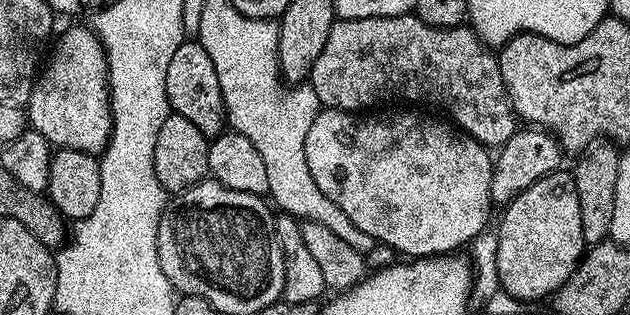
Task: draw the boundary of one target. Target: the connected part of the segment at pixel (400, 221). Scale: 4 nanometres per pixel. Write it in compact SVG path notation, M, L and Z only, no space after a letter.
M320 108L309 131L305 135L305 163L309 163L309 175L313 175L313 183L321 187L345 215L353 223L353 227L361 227L365 235L369 235L380 246L388 245L391 249L396 249L399 253L407 253L408 258L418 259L420 257L433 257L436 255L449 255L454 251L459 251L462 247L470 246L471 242L488 228L487 220L491 217L493 202L491 199L491 166L493 164L492 154L488 146L481 144L477 139L473 139L467 133L460 131L454 124L446 120L434 121L431 117L418 117L415 113L395 113L392 117L367 117L371 115L356 116L354 112L346 109Z

